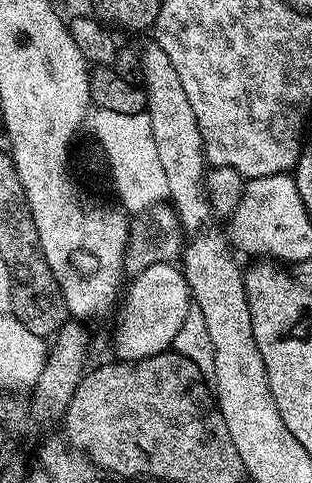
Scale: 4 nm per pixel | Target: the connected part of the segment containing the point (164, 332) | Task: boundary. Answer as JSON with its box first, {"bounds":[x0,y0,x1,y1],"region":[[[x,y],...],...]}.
{"bounds":[129,262,192,360],"region":[[[155,262],[141,269],[143,272],[129,281],[134,289],[134,360],[165,352],[182,332],[186,315],[192,312],[192,297],[186,273],[174,262]]]}

